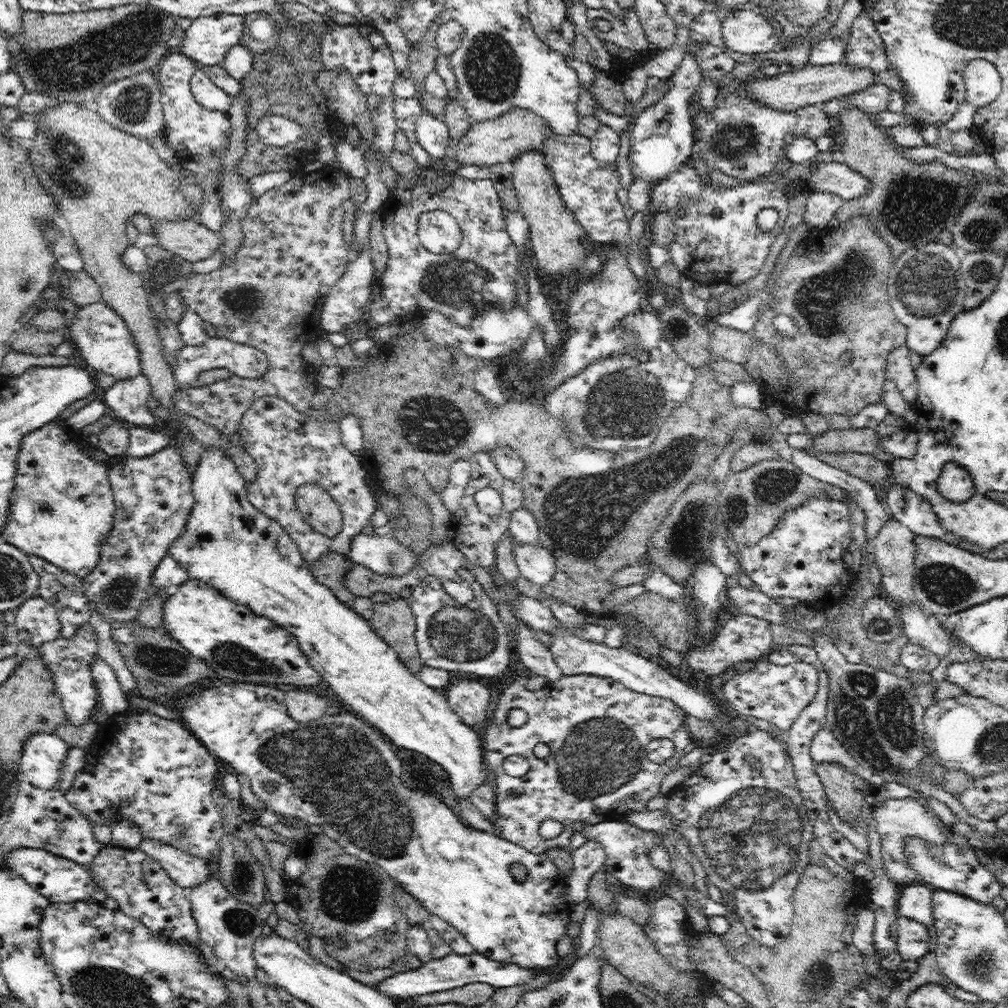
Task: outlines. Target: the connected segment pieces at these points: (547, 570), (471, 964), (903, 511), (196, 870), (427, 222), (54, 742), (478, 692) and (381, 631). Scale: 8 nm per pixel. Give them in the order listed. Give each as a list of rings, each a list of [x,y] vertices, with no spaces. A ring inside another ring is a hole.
[[[514,540],[514,558],[520,569],[520,576],[528,581],[547,586],[556,572],[555,558],[540,544],[520,544]]]
[[[476,951],[472,954],[450,953],[439,959],[432,959],[424,962],[420,968],[408,972],[394,973],[393,976],[384,979],[376,984],[375,988],[391,996],[412,997],[420,996],[426,993],[433,993],[443,990],[452,990],[452,988],[461,987],[468,983],[484,982],[491,984],[495,989],[507,986],[516,986],[517,984],[529,983],[533,978],[540,974],[534,974],[534,970],[522,968],[516,964],[504,964],[496,962]]]
[[[896,481],[892,482],[887,490],[886,501],[892,516],[900,524],[907,526],[915,535],[942,539],[947,543],[968,549],[968,551],[982,554],[981,550],[955,540],[947,530],[941,527],[930,501],[914,493],[908,487],[902,487]]]
[[[144,839],[138,848],[156,859],[168,871],[169,877],[187,891],[204,884],[210,878],[207,861],[180,849],[150,839]]]
[[[442,210],[420,213],[416,235],[428,251],[436,254],[451,253],[462,241],[461,228],[456,218]]]
[[[54,732],[31,734],[24,743],[19,762],[21,777],[41,790],[58,790],[60,768],[69,747]]]
[[[458,680],[444,689],[446,698],[454,712],[468,726],[481,725],[486,719],[490,704],[490,690],[480,682]]]
[[[395,596],[388,602],[375,603],[374,616],[369,623],[372,630],[397,652],[406,668],[418,675],[425,663],[415,641],[415,616],[406,599]]]

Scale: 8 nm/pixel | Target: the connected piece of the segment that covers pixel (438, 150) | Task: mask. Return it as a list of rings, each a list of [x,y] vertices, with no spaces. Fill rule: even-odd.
[[[423,111],[415,120],[415,135],[420,146],[433,157],[443,161],[448,154],[451,136],[443,118]]]

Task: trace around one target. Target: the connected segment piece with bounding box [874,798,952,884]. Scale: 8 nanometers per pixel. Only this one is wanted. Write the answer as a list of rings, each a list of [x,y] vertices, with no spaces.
[[[900,798],[898,800],[886,800],[874,810],[874,819],[877,823],[877,832],[881,837],[882,867],[886,867],[886,875],[897,883],[920,884],[921,878],[915,870],[912,870],[905,861],[904,840],[908,836],[916,836],[927,842],[942,846],[948,836],[952,833],[951,829],[939,821],[939,817],[927,806],[916,802],[912,798]]]

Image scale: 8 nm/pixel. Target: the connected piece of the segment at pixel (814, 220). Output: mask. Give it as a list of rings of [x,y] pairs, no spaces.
[[[810,192],[806,201],[803,221],[816,229],[810,232],[823,231],[833,216],[844,207],[843,198],[832,192]]]

